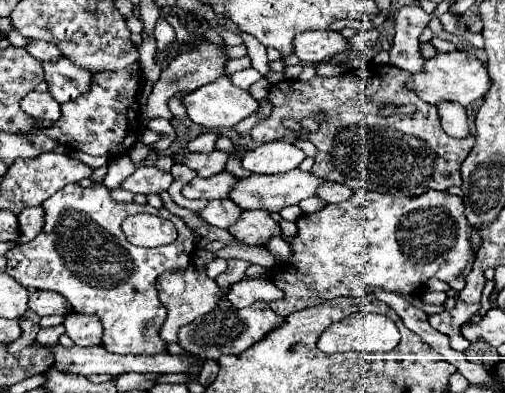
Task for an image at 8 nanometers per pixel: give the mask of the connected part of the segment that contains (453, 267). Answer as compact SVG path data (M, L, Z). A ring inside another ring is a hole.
M367 189L355 191L343 203L325 205L321 211L297 219L297 235L287 241L291 257L285 265L279 265L277 275L271 279L283 291L283 297L269 303L269 307L277 315L287 317L329 299L367 297L373 295L375 289L413 295L415 289L423 287L431 277L449 283L453 291L461 291L473 263L467 237L469 227L463 215L463 201L457 195L427 191L421 197L395 197Z

